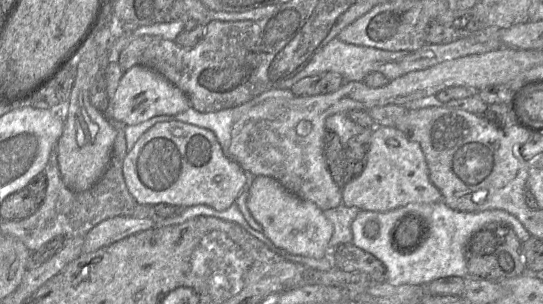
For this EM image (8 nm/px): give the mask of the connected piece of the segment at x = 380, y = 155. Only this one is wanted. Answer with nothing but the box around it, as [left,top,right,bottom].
[342,126,442,212]

